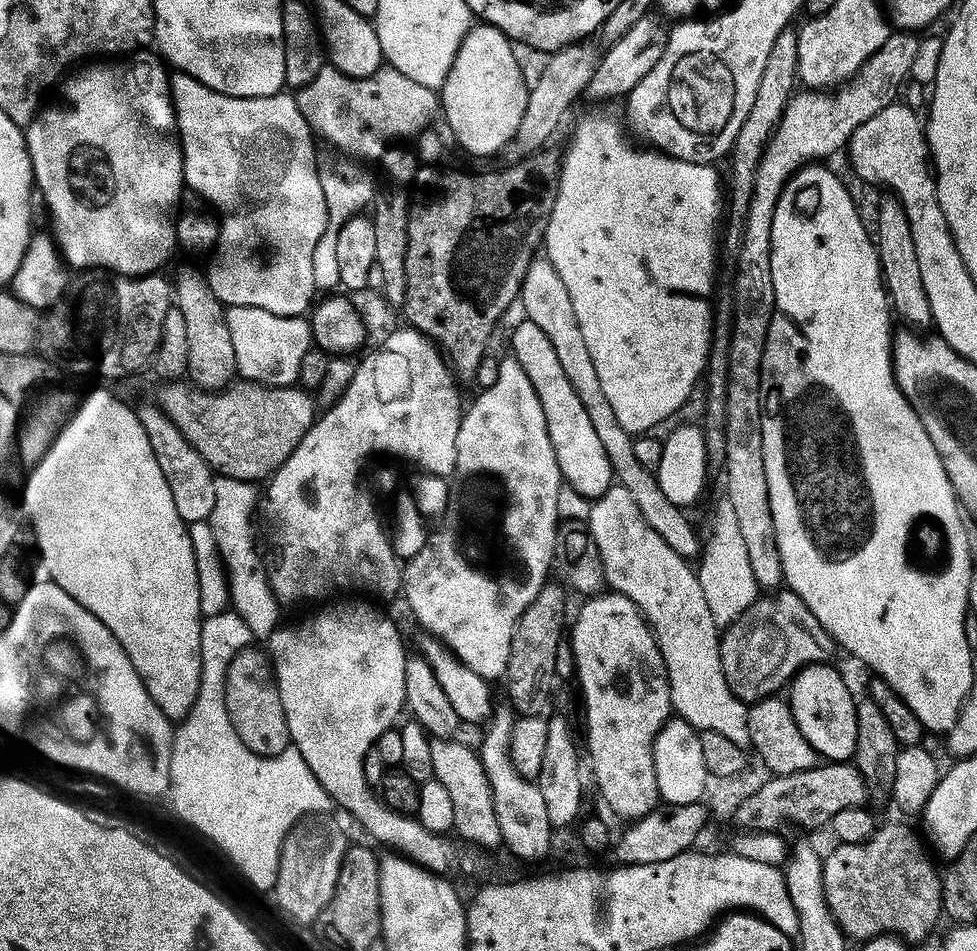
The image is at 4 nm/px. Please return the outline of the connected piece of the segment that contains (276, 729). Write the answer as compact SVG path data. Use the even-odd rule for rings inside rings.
M253 646L243 648L238 654L234 654L234 662L230 662L230 670L226 670L226 710L230 714L230 722L242 738L242 742L254 754L259 756L277 756L282 750L290 747L288 739L288 723L286 722L286 710L282 710L282 694L276 685L276 671L272 669L272 662L267 651L258 650Z

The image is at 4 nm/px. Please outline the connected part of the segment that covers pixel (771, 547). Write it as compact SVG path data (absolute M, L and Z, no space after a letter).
M892 30L889 31L888 40L873 54L863 68L848 81L847 84L835 90L800 90L793 95L792 100L786 106L786 110L782 114L782 118L778 122L778 126L774 130L774 134L770 138L770 142L766 146L766 150L762 154L762 162L758 166L758 174L754 174L754 194L750 198L750 206L746 210L746 218L744 219L744 237L740 240L740 248L734 253L736 260L736 274L732 278L730 291L734 298L734 326L730 334L730 358L728 359L728 381L726 382L726 426L724 433L726 434L726 462L722 481L728 487L726 499L730 502L730 506L734 506L734 514L738 517L738 527L742 530L742 542L746 542L746 554L750 557L750 570L754 570L754 578L756 579L757 589L772 588L776 590L784 584L784 575L782 574L782 558L778 554L778 546L776 545L776 535L774 534L774 522L770 514L770 498L768 497L768 487L766 486L766 466L764 465L764 455L762 454L762 410L760 409L760 375L762 374L762 358L766 350L766 338L770 334L770 322L774 318L776 311L776 299L774 298L774 274L772 273L772 223L774 222L774 210L778 206L778 198L784 193L784 188L788 185L795 172L799 172L801 168L813 163L827 161L827 156L832 156L836 151L843 149L848 141L853 139L863 129L864 124L868 120L874 118L874 114L879 112L887 113L891 104L897 103L898 97L905 91L905 84L908 83L912 75L912 67L914 66L914 57L918 55L918 46L921 37L912 30Z

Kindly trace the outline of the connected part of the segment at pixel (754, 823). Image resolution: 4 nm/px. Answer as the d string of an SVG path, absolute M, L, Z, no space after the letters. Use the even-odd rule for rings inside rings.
M820 762L815 768L798 774L772 776L771 780L738 806L734 820L750 826L753 832L771 832L779 824L797 824L800 828L831 825L834 814L851 808L863 808L870 800L868 783L852 762Z

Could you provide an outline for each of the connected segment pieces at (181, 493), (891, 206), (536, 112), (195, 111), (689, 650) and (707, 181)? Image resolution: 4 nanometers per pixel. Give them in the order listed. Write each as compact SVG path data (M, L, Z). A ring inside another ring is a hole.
M155 403L139 405L138 415L150 438L150 447L154 449L154 458L158 458L158 467L166 477L166 486L170 486L170 495L174 497L174 506L178 514L189 525L208 520L214 510L214 482L216 476L207 462L190 446L184 435L174 426L174 422Z
M885 195L885 200L876 208L876 228L874 224L874 243L880 256L880 275L884 278L884 291L888 293L895 315L905 320L905 325L913 329L933 327L930 314L930 298L922 286L922 273L918 270L918 254L914 254L914 240L910 238L910 222L906 210L902 210L895 195Z
M577 42L561 48L559 52L553 52L547 57L544 69L540 72L536 84L531 85L526 114L522 116L522 126L518 126L516 139L510 145L510 152L516 158L527 158L543 149L549 143L548 140L556 132L556 127L564 120L568 107L579 96L585 95L590 78L594 78L598 63L598 51L592 42Z
M173 71L170 76L172 89L172 106L176 109L176 130L180 141L180 151L184 153L184 182L191 191L208 201L216 209L220 217L220 240L211 257L212 269L207 269L208 285L214 290L216 297L224 305L258 306L258 310L270 310L270 314L279 316L304 316L313 307L312 295L318 292L314 282L314 246L318 246L318 238L328 229L326 214L326 194L322 194L322 182L318 167L317 141L312 134L312 127L306 122L302 110L298 106L295 95L287 91L270 94L262 98L238 98L227 96L221 92L210 90L210 86L202 86L185 72Z
M613 483L611 488L591 501L589 516L586 521L591 541L596 544L601 556L602 570L607 587L613 592L621 592L644 616L648 627L652 629L652 637L656 639L658 650L664 659L664 669L668 675L670 698L675 715L684 720L698 733L713 732L723 734L743 749L749 747L748 729L749 705L732 693L726 686L726 674L722 674L722 658L720 657L720 637L718 625L710 614L710 606L706 606L706 594L702 594L700 577L685 557L680 556L655 532L650 530L646 518L642 518L642 510L634 503L630 490Z
M592 112L584 116L576 124L572 132L572 141L568 149L563 149L560 162L560 179L556 182L556 201L552 203L552 210L548 213L548 225L544 235L543 251L546 258L562 274L562 282L566 282L570 302L578 317L578 324L582 329L582 336L589 347L590 358L601 379L602 390L618 417L623 428L633 434L644 434L670 417L680 409L687 400L694 384L701 379L707 365L708 348L711 344L711 303L708 290L712 284L714 274L714 246L718 244L718 224L716 219L722 216L722 176L711 164L698 162L682 162L678 158L666 155L665 152L635 148L624 137L626 128L612 116L604 112Z

